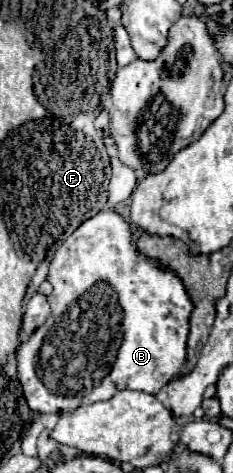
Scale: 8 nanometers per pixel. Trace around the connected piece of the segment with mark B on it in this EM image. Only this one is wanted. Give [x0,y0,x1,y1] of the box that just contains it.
[18,211,192,413]

